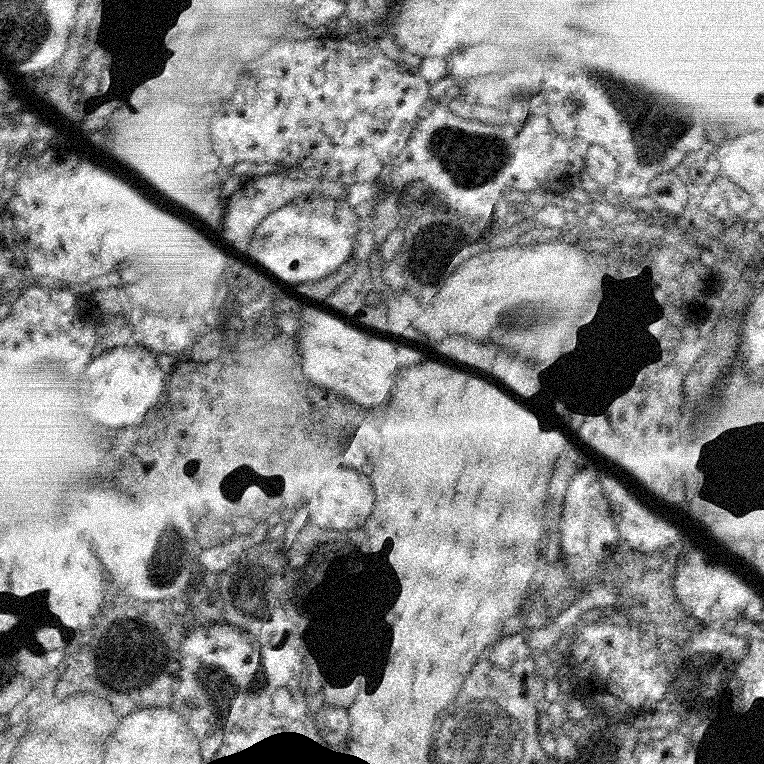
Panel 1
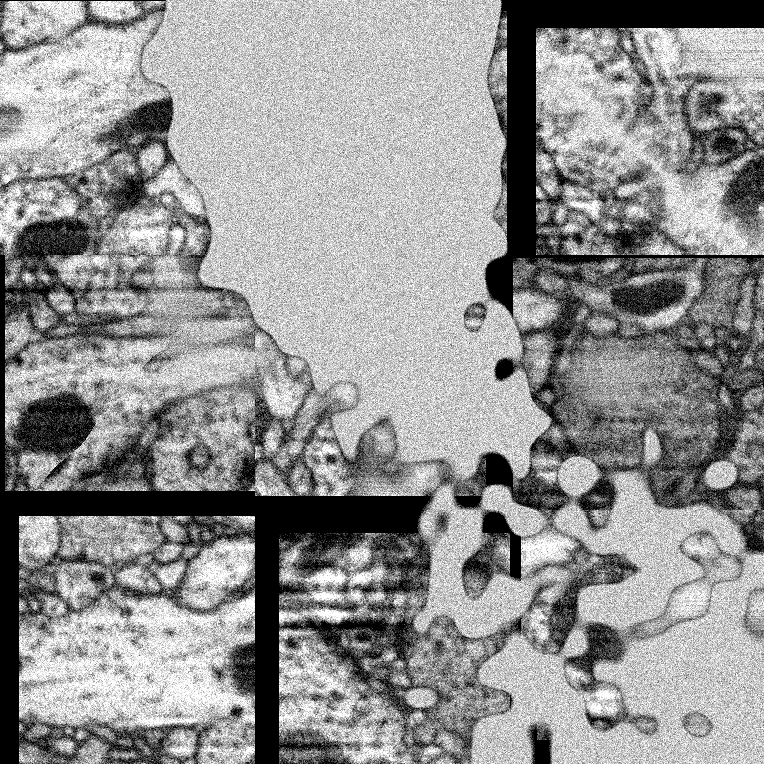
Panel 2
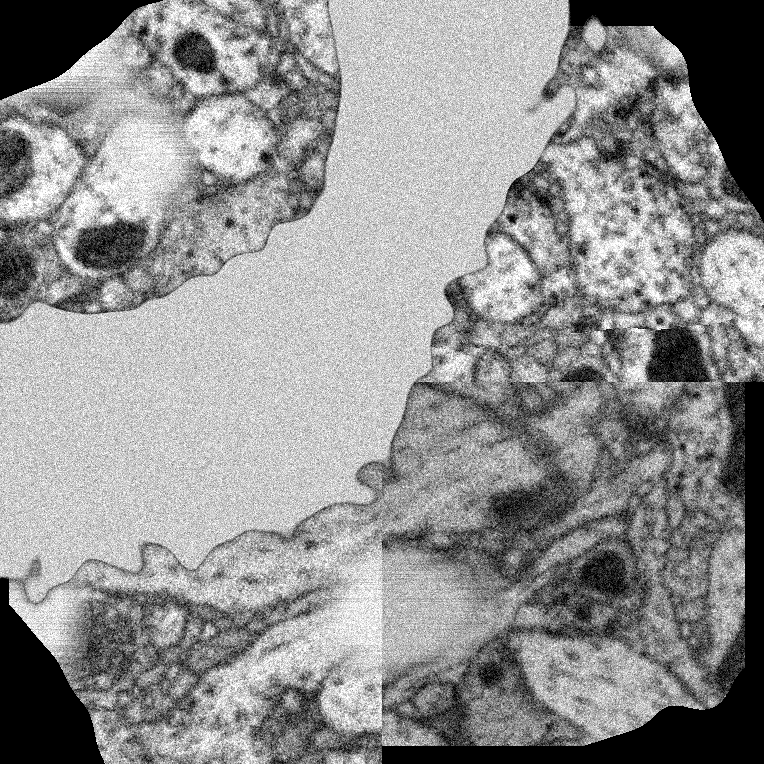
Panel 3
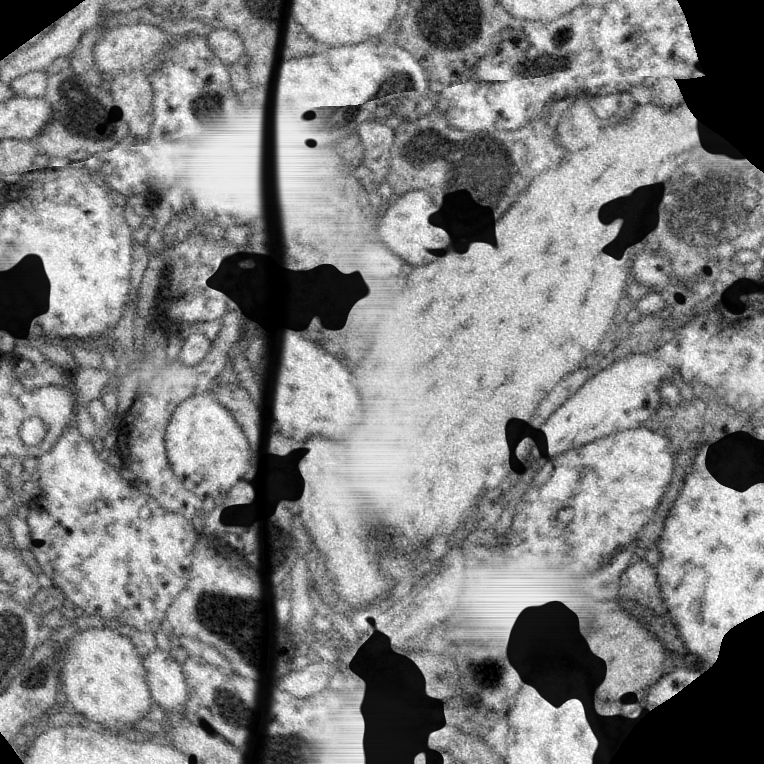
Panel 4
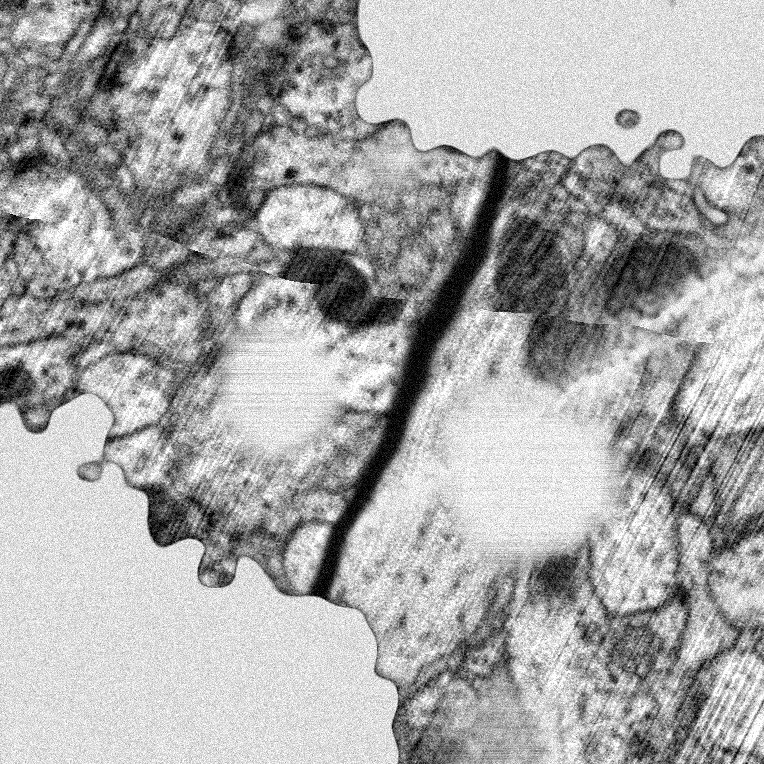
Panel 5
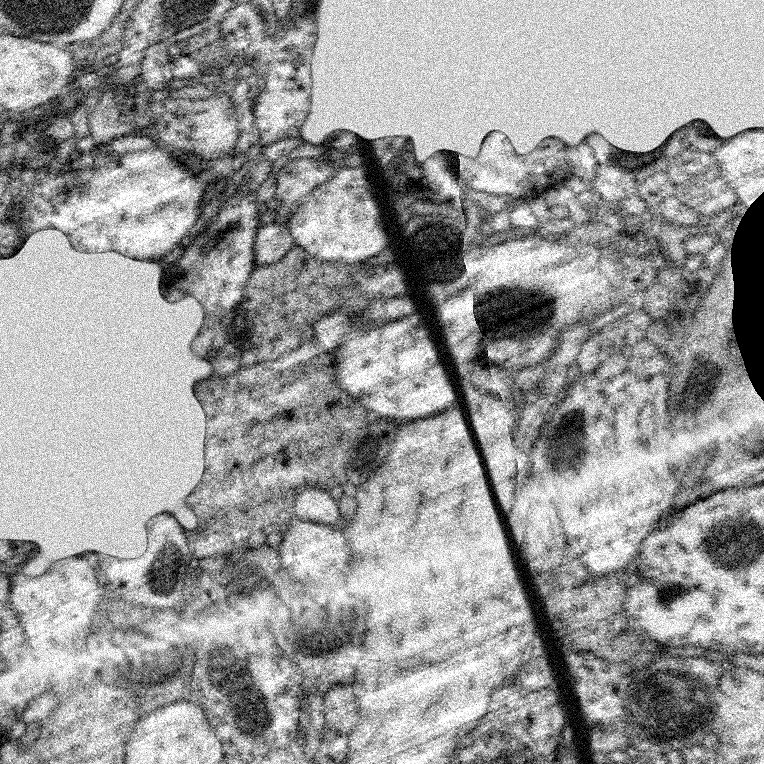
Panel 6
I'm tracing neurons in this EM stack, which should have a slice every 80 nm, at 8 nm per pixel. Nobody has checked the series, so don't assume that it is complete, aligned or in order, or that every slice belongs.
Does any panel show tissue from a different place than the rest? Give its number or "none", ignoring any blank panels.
2

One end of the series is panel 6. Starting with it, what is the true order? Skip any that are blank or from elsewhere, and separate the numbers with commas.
6, 1, 4, 3, 5

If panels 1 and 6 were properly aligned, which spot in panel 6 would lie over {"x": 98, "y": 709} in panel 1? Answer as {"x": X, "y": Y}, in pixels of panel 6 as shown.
{"x": 116, "y": 705}

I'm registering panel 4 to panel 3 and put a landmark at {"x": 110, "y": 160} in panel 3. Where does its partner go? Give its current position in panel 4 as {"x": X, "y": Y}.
{"x": 300, "y": 66}

